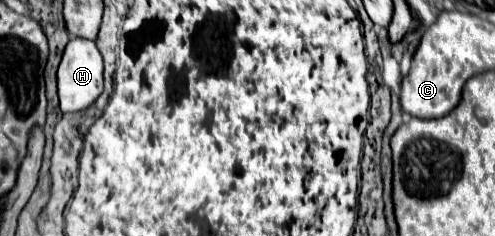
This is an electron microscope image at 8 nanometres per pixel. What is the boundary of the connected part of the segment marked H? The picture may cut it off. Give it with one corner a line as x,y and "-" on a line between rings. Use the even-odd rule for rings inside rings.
73,37
63,53
59,71
59,101
61,101
61,111
63,113
75,113
81,109
87,109
103,91
103,57
99,49
95,47
93,41
87,41
83,37

